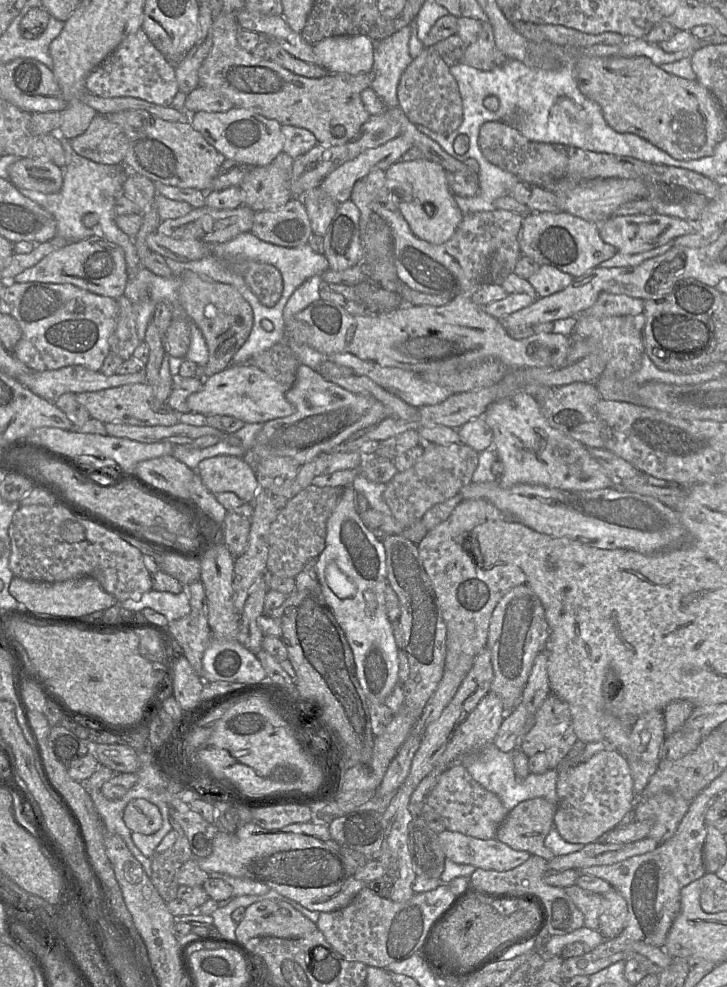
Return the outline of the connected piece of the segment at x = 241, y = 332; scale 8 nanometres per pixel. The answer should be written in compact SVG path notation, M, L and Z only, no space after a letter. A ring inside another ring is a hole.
M192 271L181 275L178 298L188 319L200 329L208 346L209 359L202 368L203 377L223 371L251 333L253 310L250 305L234 285Z

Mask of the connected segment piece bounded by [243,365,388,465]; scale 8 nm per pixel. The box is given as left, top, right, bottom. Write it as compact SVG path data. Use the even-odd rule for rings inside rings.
M299 365L293 386L285 392L294 412L285 417L265 422L255 442L243 457L251 465L274 456L288 457L303 465L316 457L330 453L348 440L356 431L375 427L388 417L384 405L374 397L351 393L324 379L319 372Z

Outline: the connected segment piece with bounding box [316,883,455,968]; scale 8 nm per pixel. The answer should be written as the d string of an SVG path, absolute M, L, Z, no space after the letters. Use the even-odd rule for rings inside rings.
M442 883L428 892L414 893L407 901L393 902L388 898L379 897L366 886L347 906L333 912L319 913L316 927L344 959L362 962L367 966L386 968L393 962L405 960L419 953L432 922L450 904L454 896L449 885Z

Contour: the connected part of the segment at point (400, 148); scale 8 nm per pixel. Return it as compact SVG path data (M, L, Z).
M402 135L394 140L387 142L377 148L364 151L356 158L344 163L342 166L330 173L320 184L322 190L328 194L338 205L345 203L350 199L354 185L368 175L373 170L384 171L390 166L400 162L401 156L407 152L413 145Z

